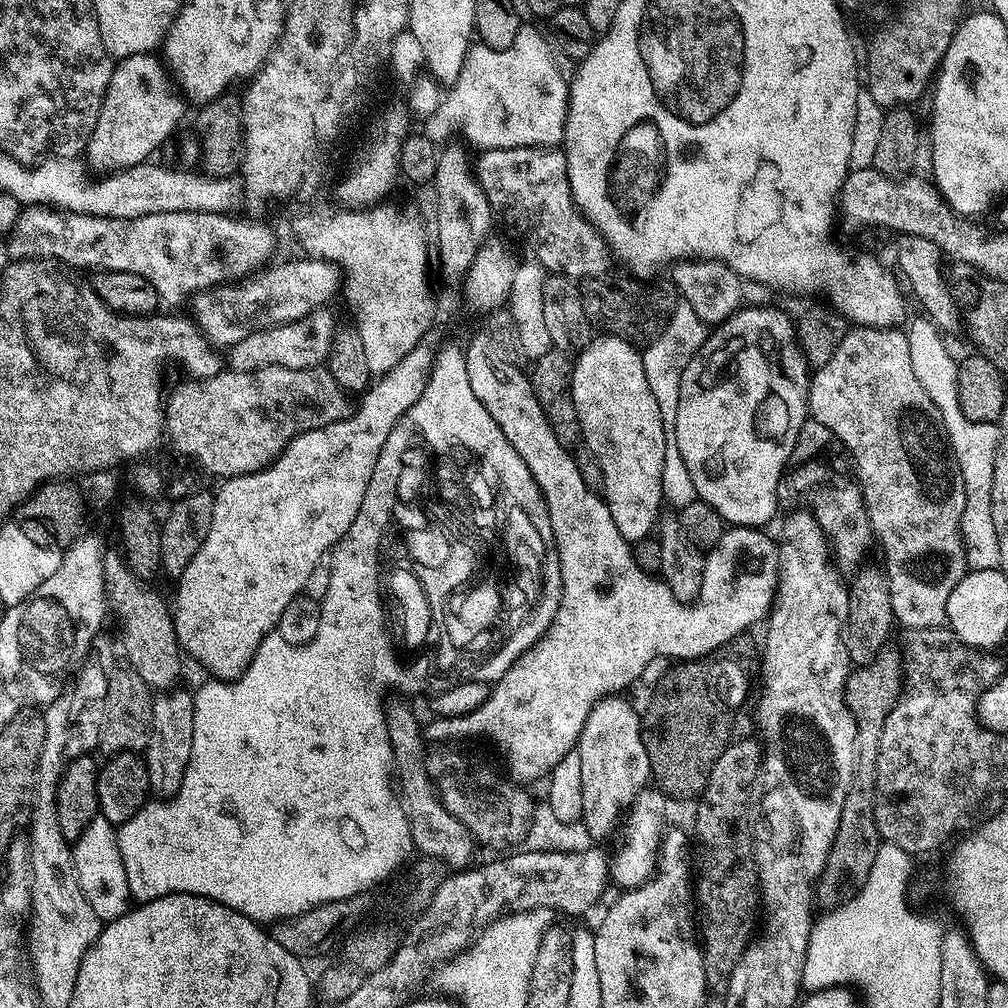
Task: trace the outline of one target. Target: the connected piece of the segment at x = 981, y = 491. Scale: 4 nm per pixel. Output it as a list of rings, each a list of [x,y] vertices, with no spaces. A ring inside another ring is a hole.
[[[927,318],[919,319],[912,325],[909,323],[906,328],[910,342],[910,366],[914,366],[914,375],[922,385],[922,390],[930,394],[930,402],[938,406],[942,422],[946,422],[946,434],[952,443],[952,452],[962,470],[962,482],[966,486],[966,510],[962,510],[960,533],[964,539],[968,567],[973,572],[999,568],[998,534],[994,534],[994,517],[990,515],[990,489],[994,483],[994,454],[1000,430],[996,424],[970,422],[970,418],[962,414],[958,406],[957,357],[954,358],[948,353],[941,329]]]

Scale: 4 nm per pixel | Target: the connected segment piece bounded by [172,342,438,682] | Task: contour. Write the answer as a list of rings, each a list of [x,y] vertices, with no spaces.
[[[428,342],[414,346],[398,366],[383,373],[377,379],[380,381],[377,384],[375,381],[363,393],[364,401],[356,413],[353,411],[345,419],[296,436],[270,467],[248,476],[229,476],[220,489],[215,489],[210,534],[206,534],[206,542],[202,542],[198,554],[194,554],[194,562],[190,562],[175,581],[176,604],[174,600],[172,612],[183,655],[197,660],[209,677],[231,682],[248,669],[260,643],[276,632],[282,610],[307,589],[304,587],[315,574],[320,559],[323,556],[325,559],[346,530],[350,530],[350,522],[358,518],[362,498],[366,498],[370,474],[374,474],[374,466],[378,466],[378,454],[400,417],[422,398],[437,355],[437,349],[432,349]]]

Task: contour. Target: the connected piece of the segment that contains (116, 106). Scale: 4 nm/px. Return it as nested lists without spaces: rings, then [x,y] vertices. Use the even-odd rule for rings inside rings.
[[[143,52],[119,61],[112,69],[98,122],[88,140],[87,167],[96,174],[111,174],[145,163],[151,157],[148,155],[159,153],[169,136],[177,131],[176,123],[184,116],[183,103],[170,83],[165,65],[155,55]]]

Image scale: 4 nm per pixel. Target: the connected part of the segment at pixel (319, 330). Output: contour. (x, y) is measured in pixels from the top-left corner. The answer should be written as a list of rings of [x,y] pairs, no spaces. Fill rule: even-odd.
[[[323,306],[297,320],[257,327],[250,331],[248,336],[227,349],[227,367],[233,372],[253,372],[270,366],[282,366],[290,370],[321,367],[327,361],[328,351],[332,348],[334,331],[332,316],[327,310],[328,308]]]

